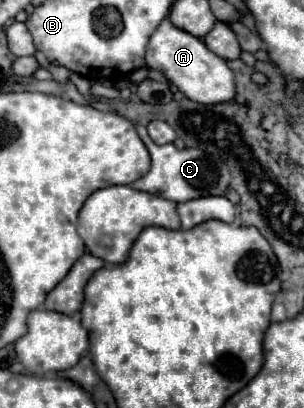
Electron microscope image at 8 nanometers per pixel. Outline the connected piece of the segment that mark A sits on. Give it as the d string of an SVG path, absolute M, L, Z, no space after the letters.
M164 19L158 25L158 29L152 33L148 41L146 65L150 69L160 71L190 101L204 103L204 105L216 105L216 103L230 103L236 95L234 73L228 69L226 61L220 59L216 53L210 53L210 49L206 49L202 39L174 27L168 19Z

